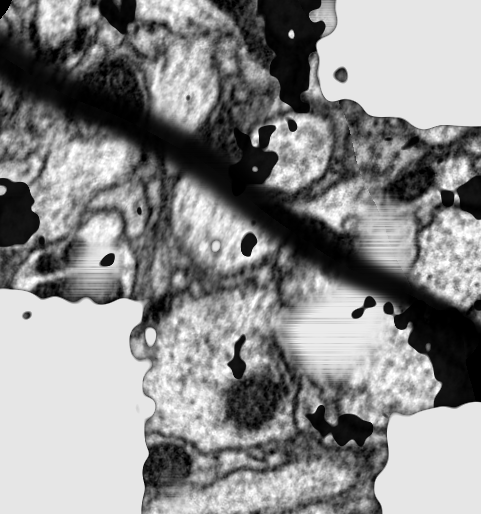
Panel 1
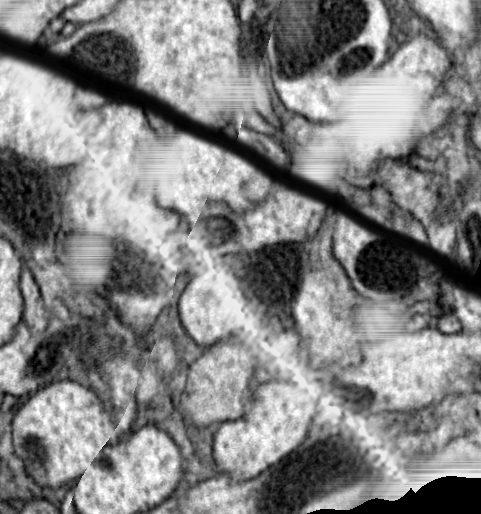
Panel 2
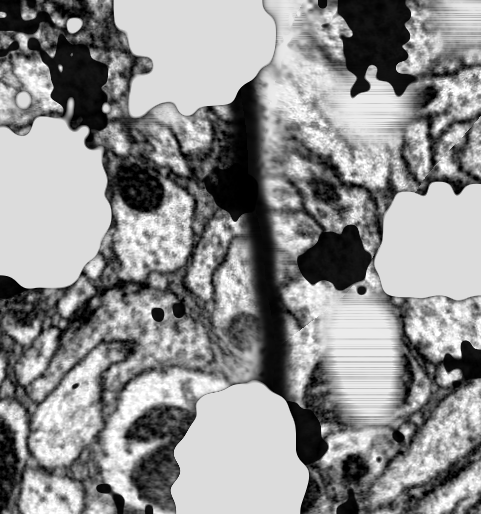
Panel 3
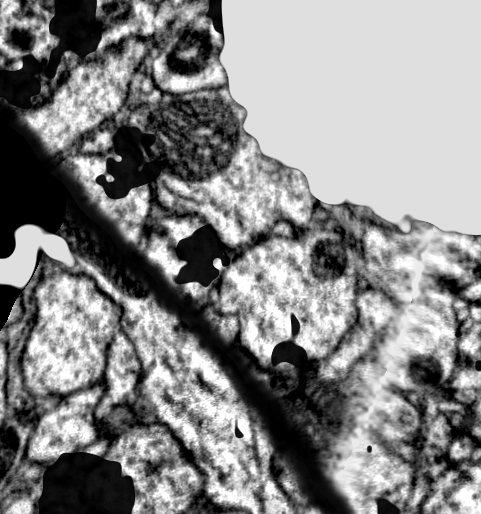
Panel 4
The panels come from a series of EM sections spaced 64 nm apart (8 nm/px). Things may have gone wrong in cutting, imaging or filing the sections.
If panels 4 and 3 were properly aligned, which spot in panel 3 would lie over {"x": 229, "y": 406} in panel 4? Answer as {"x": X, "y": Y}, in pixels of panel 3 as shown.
{"x": 300, "y": 112}

